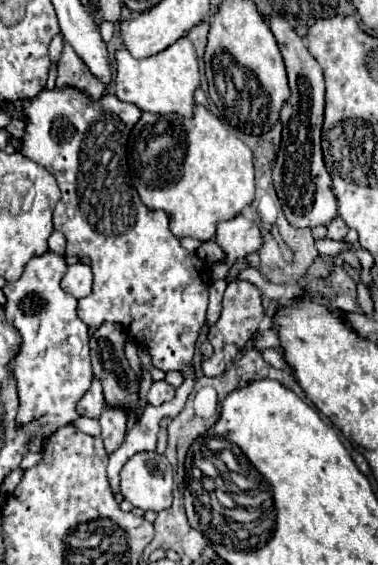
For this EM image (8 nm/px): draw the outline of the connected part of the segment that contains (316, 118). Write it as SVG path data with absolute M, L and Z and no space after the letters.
M268 16L268 26L280 46L284 56L288 82L290 82L290 98L280 112L282 120L282 148L274 166L274 188L282 202L282 210L288 222L294 228L314 228L320 224L330 224L336 218L338 200L332 192L332 178L322 160L320 146L320 130L324 116L324 76L322 68L308 52L304 40L294 32L294 28L282 16Z

